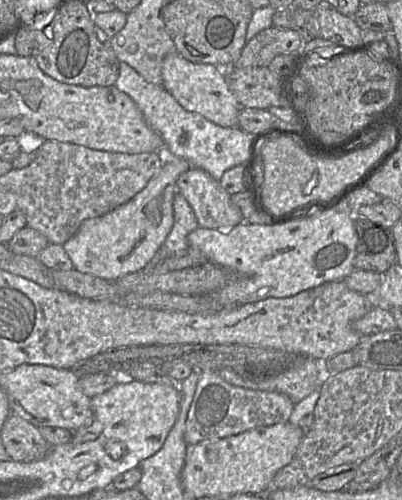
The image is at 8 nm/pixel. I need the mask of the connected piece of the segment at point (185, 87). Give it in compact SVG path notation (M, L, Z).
M178 52L170 53L164 58L163 63L162 63L162 79L163 79L163 82L162 82L163 88L166 91L168 91L184 109L186 109L187 111L199 113L200 115L205 117L207 120L209 120L215 124L218 124L220 126L238 127L238 115L239 115L241 108L248 108L248 107L240 107L239 102L237 101L237 99L235 98L234 94L232 93L232 91L230 90L230 88L227 84L224 70L222 68L217 67L213 64L209 64L209 63L193 63L193 62L183 58Z

